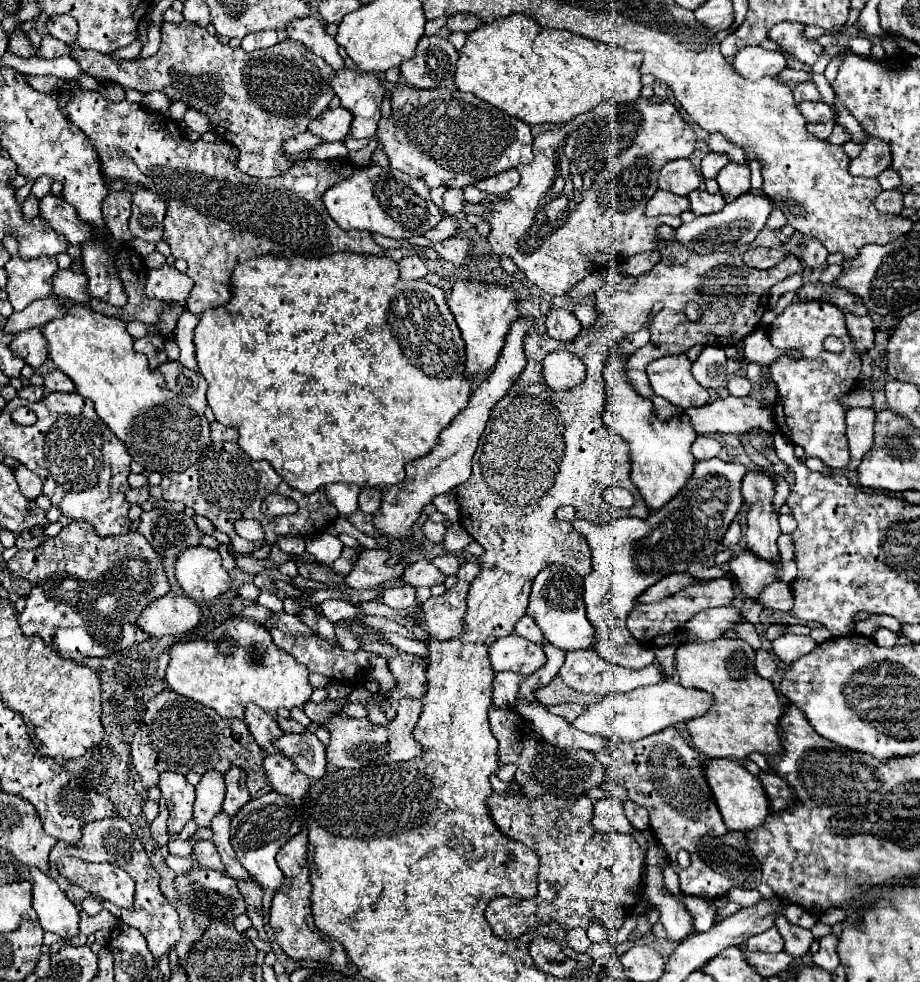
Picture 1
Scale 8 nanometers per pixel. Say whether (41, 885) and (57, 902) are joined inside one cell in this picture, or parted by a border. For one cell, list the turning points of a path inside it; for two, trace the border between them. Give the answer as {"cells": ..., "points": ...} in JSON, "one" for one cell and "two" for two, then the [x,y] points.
{"cells":"one","points":[[50,893]]}

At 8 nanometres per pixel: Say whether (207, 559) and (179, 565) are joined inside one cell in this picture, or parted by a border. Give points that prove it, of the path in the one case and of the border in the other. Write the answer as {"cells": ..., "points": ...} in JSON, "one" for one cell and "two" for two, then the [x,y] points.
{"cells":"one","points":[[193,564]]}

